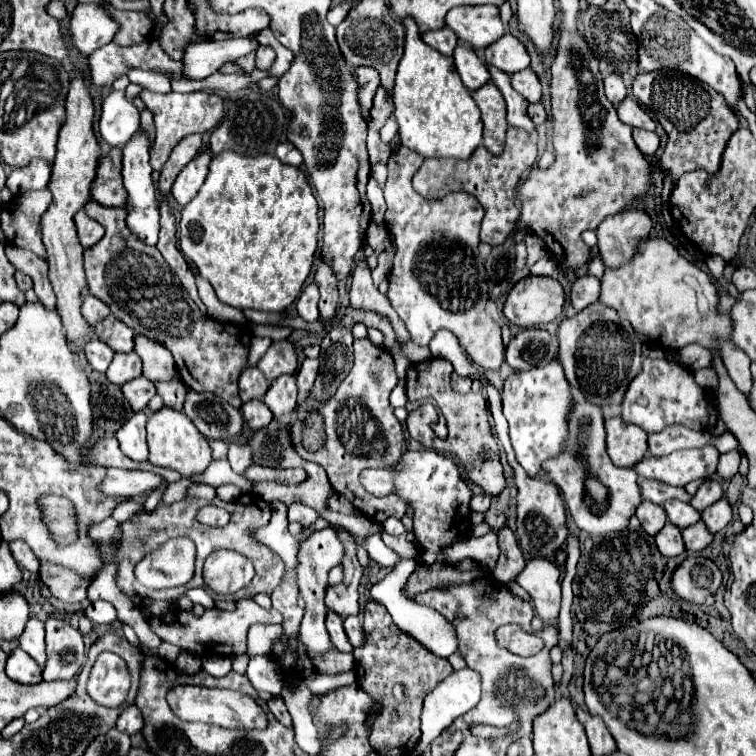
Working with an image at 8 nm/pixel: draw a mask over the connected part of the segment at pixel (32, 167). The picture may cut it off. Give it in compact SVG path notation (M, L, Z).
M34 159L24 169L12 169L12 175L8 177L8 189L16 193L26 193L32 189L42 189L50 181L50 163L44 159Z

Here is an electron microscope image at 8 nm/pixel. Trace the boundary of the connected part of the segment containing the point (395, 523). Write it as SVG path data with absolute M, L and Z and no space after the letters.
M388 517L388 521L384 523L384 529L390 533L390 535L404 535L404 533L408 533L408 529L402 525L402 521L400 519L396 519L396 517Z

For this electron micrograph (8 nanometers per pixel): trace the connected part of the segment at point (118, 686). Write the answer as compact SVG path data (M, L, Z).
M110 651L100 653L92 667L86 689L88 695L100 705L114 707L114 701L126 701L130 691L130 671L126 661Z

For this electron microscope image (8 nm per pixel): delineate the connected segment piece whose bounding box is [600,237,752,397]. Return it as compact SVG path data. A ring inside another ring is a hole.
M646 237L640 243L636 257L628 265L620 269L606 269L602 277L600 301L608 307L614 307L622 319L630 321L638 335L644 335L666 349L670 347L674 351L690 343L700 343L706 349L718 347L738 391L750 397L750 363L748 357L730 343L730 317L716 313L718 293L712 279L666 239Z

